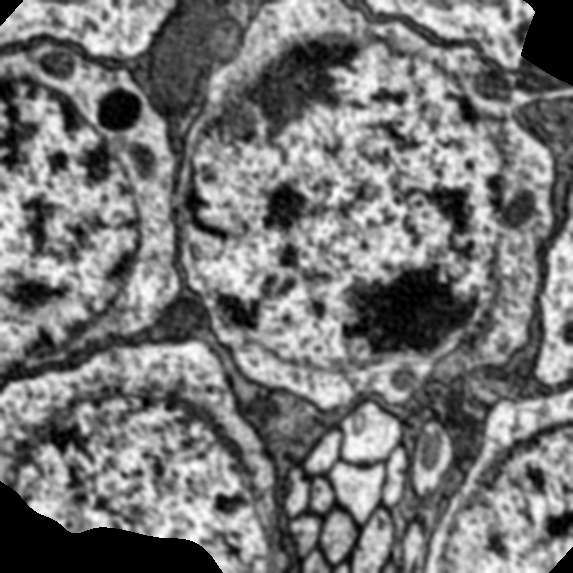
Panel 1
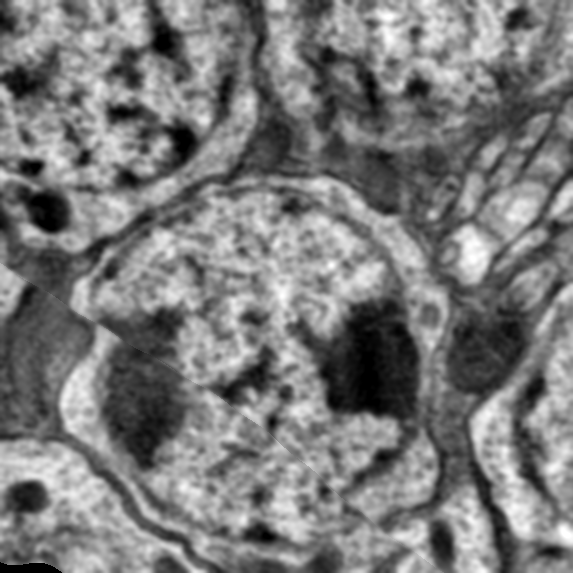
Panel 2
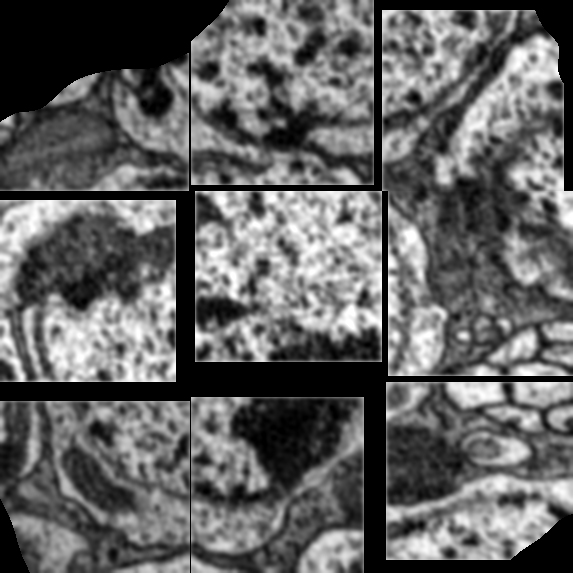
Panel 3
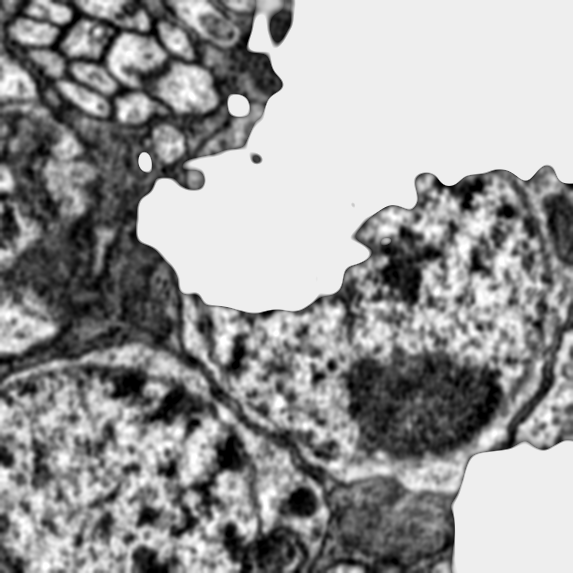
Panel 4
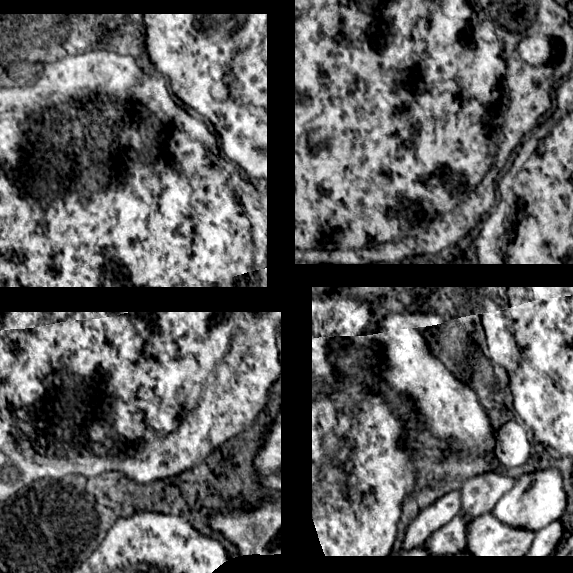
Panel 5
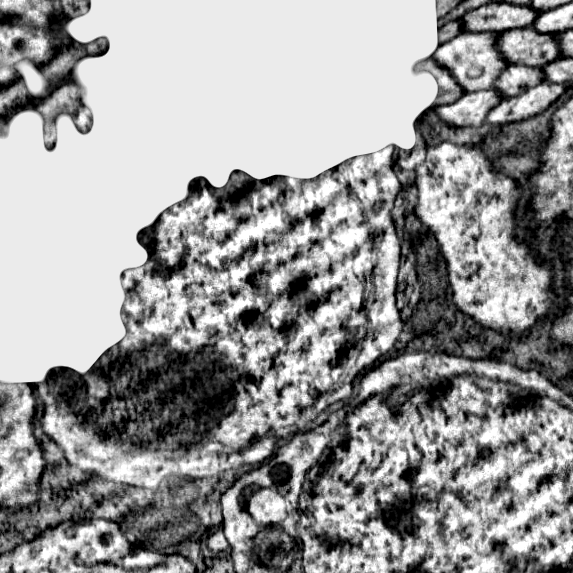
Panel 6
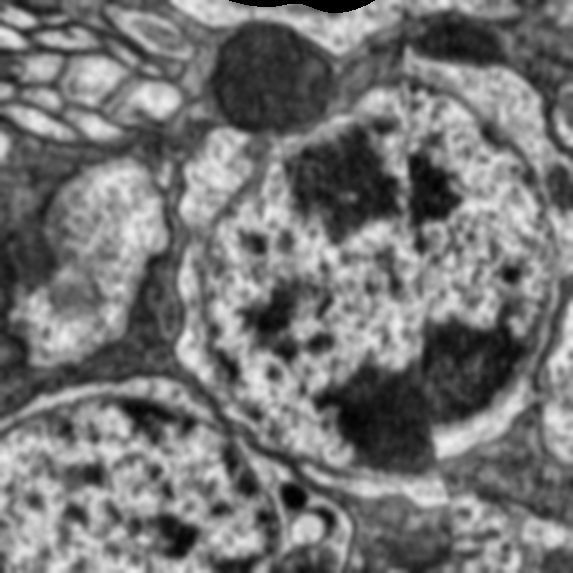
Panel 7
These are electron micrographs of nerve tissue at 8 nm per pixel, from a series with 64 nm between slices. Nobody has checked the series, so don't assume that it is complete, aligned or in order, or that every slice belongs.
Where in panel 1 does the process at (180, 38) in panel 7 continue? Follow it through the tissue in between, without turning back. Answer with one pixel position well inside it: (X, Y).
(432, 456)

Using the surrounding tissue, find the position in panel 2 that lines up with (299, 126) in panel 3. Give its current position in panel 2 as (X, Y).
(182, 133)

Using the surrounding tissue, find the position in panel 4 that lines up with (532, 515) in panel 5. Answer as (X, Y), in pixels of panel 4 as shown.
(167, 68)

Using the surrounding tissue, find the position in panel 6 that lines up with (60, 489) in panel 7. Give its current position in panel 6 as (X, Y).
(515, 466)

